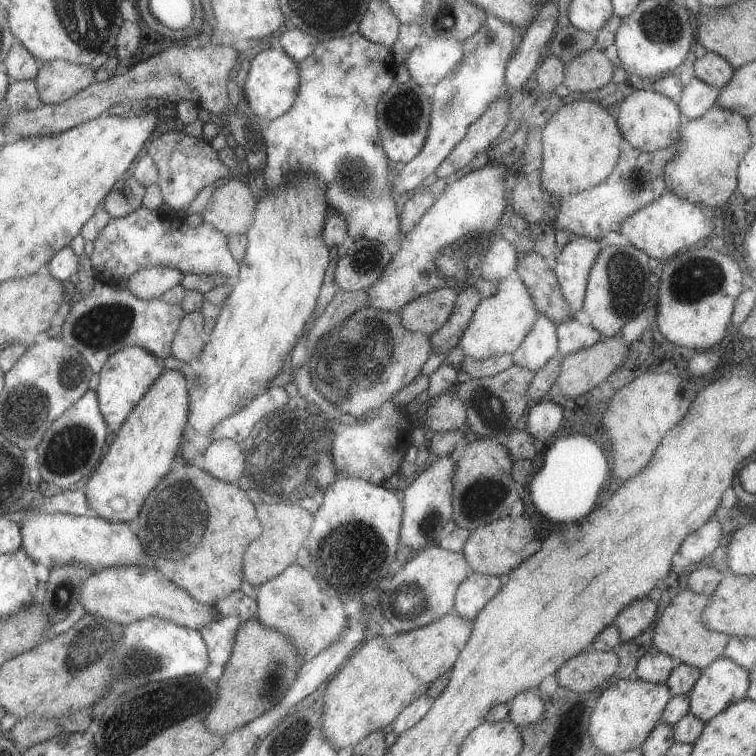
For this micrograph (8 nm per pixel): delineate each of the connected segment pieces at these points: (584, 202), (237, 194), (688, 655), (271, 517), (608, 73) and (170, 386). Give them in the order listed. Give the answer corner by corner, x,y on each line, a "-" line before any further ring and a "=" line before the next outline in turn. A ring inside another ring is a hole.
674,145
654,151
644,152
637,148
624,148
619,154
618,164
614,172
596,188
580,192
580,194
561,197
557,217
552,226
558,230
572,232
570,240
586,237
601,240
607,232
617,231
619,226
631,214
648,202
656,200
662,192
666,192
664,184
664,168
675,157
=
231,179
216,188
203,212
203,222
217,228
224,236
244,235
252,224
256,198
248,179
=
686,588
679,592
667,605
659,612
653,624
652,644
653,650
658,651
701,670
705,669
714,660
723,655
724,647
729,642
730,636
726,633
709,631
701,621
702,611
709,603
708,595
698,594
=
260,504
256,510
264,532
248,546
242,562
244,580
254,587
274,578
295,562
296,554
304,546
311,531
310,524
314,520
314,516
298,504
=
588,49
565,65
563,84
572,92
586,94
605,87
615,70
604,51
=
165,370
126,417
118,430
111,435
103,457
88,476
85,487
87,508
96,512
101,519
117,523
129,522
140,514
150,492
168,474
177,462
177,453
183,437
189,413
189,383
178,370

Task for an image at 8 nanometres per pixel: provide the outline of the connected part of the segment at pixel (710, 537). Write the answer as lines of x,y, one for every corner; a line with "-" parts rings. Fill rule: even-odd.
706,522
702,528
686,536
678,554
684,556
690,562
690,566
695,567
697,562
718,548
720,540
722,540
722,535
718,522

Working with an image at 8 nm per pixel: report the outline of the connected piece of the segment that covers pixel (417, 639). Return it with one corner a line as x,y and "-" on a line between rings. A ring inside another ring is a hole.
453,608
442,620
430,626
392,638
376,636
364,642
356,654
342,664
324,690
322,738
344,754
368,736
368,732
382,730
384,724
388,726
402,708
422,696
440,674
452,668
460,650
466,646
470,630
472,622
460,618

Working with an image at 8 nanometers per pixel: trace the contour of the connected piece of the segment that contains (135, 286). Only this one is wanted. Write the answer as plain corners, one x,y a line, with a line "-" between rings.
148,267
135,272
128,280
127,289
139,299
160,299
160,296
183,277
178,269
164,267

